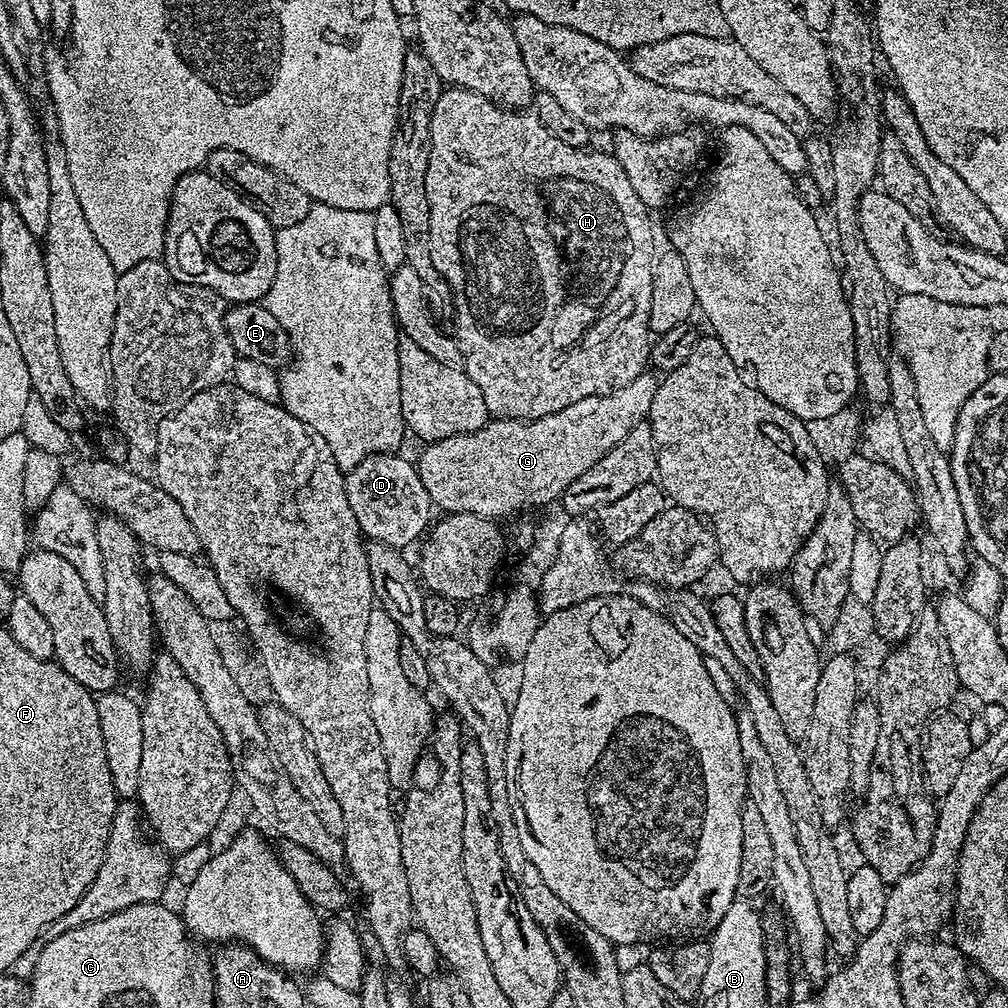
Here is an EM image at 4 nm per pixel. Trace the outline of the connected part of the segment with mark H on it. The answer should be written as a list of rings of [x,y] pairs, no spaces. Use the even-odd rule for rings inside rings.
[[[445,87],[444,93],[438,98],[434,106],[432,115],[432,125],[430,126],[430,166],[426,170],[426,198],[430,202],[430,262],[434,262],[434,270],[443,278],[447,291],[452,291],[452,304],[456,307],[456,332],[454,339],[460,348],[460,353],[464,359],[462,365],[464,373],[482,390],[482,398],[486,402],[486,410],[489,417],[501,420],[538,420],[543,416],[554,414],[558,410],[566,410],[566,406],[574,406],[574,402],[582,402],[582,398],[591,396],[608,396],[612,392],[618,391],[622,386],[630,386],[638,374],[642,374],[650,364],[650,294],[652,293],[652,283],[654,274],[652,265],[658,259],[656,244],[652,241],[652,220],[650,209],[638,198],[638,190],[630,184],[630,178],[626,170],[616,161],[615,155],[604,152],[583,152],[580,148],[575,148],[572,144],[567,144],[560,136],[555,136],[542,121],[528,110],[513,110],[503,108],[501,104],[496,104],[490,98],[482,98],[482,94],[474,94],[465,88]]]

